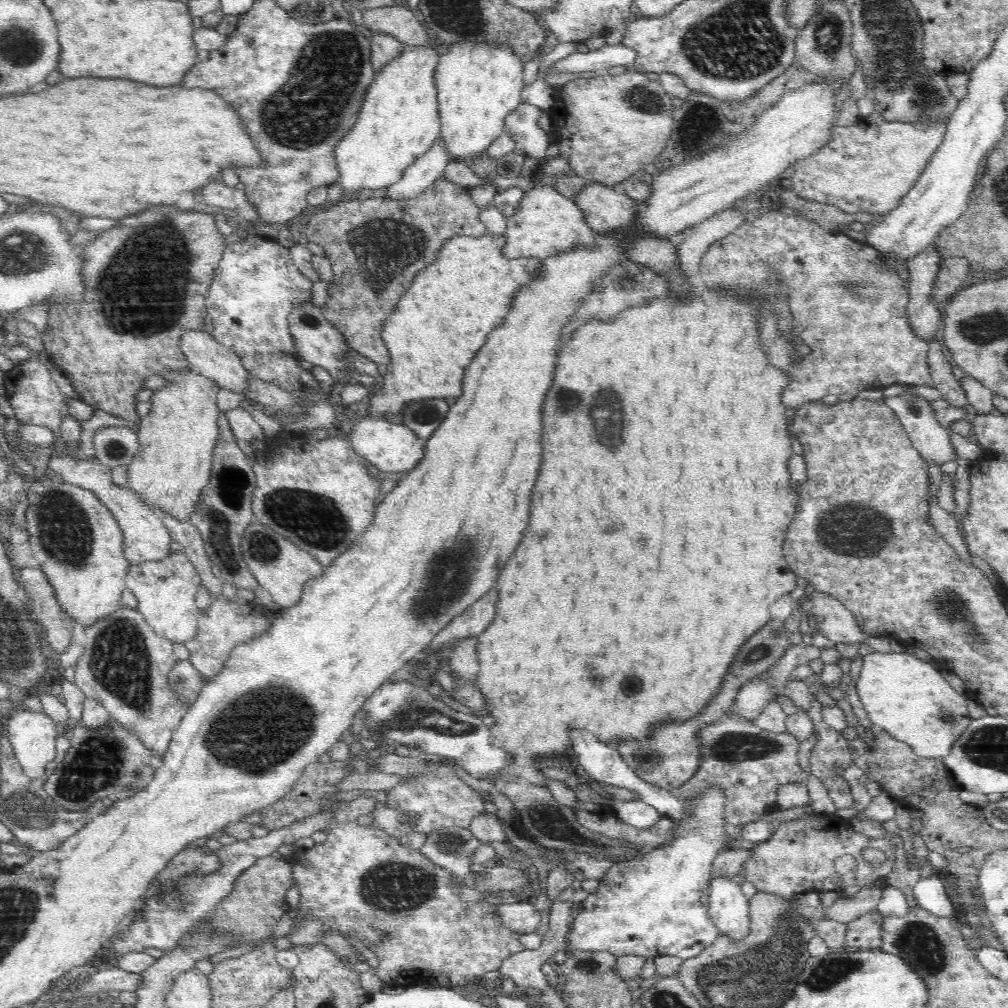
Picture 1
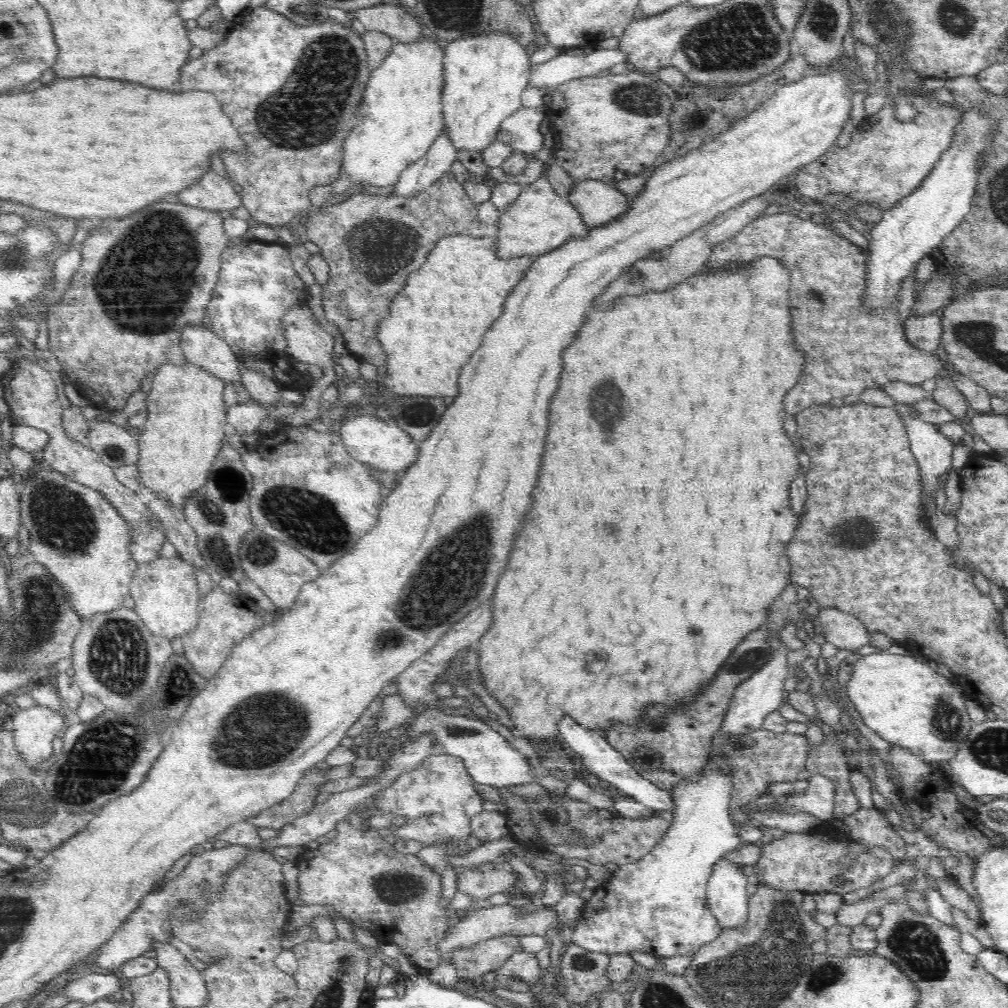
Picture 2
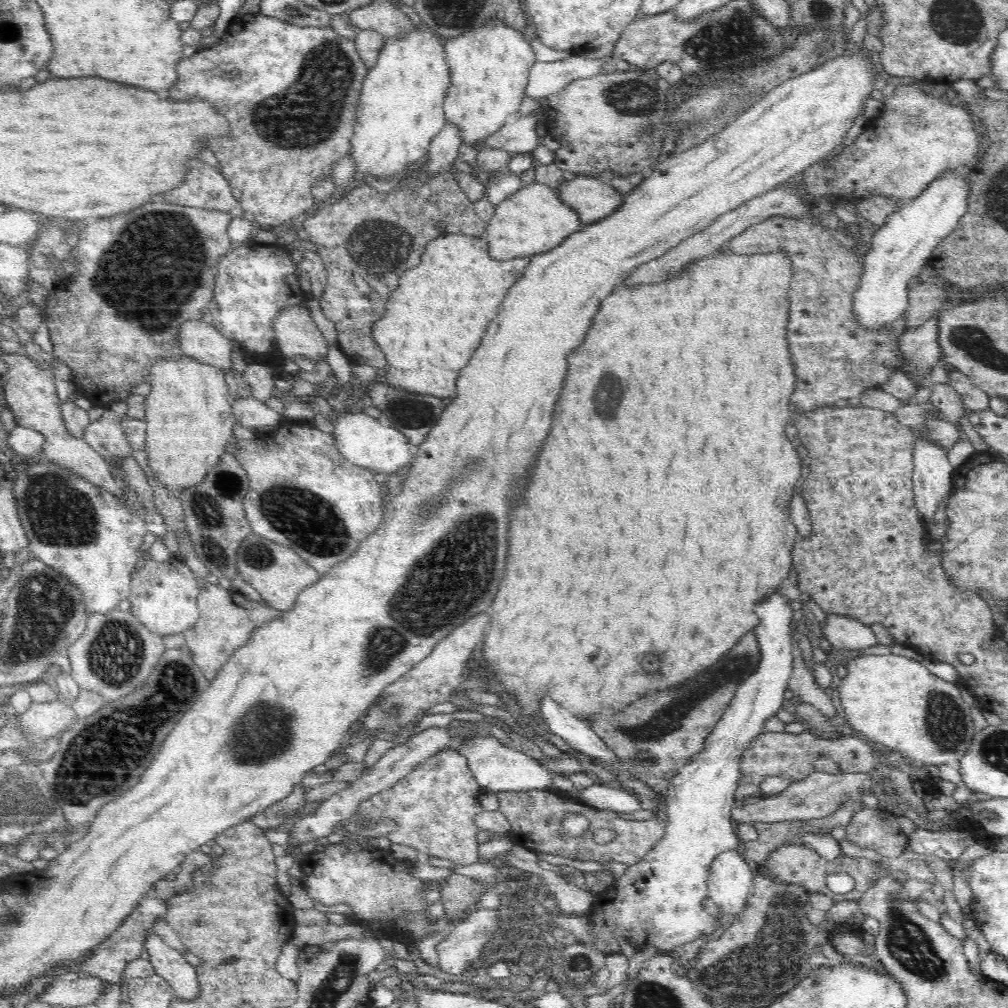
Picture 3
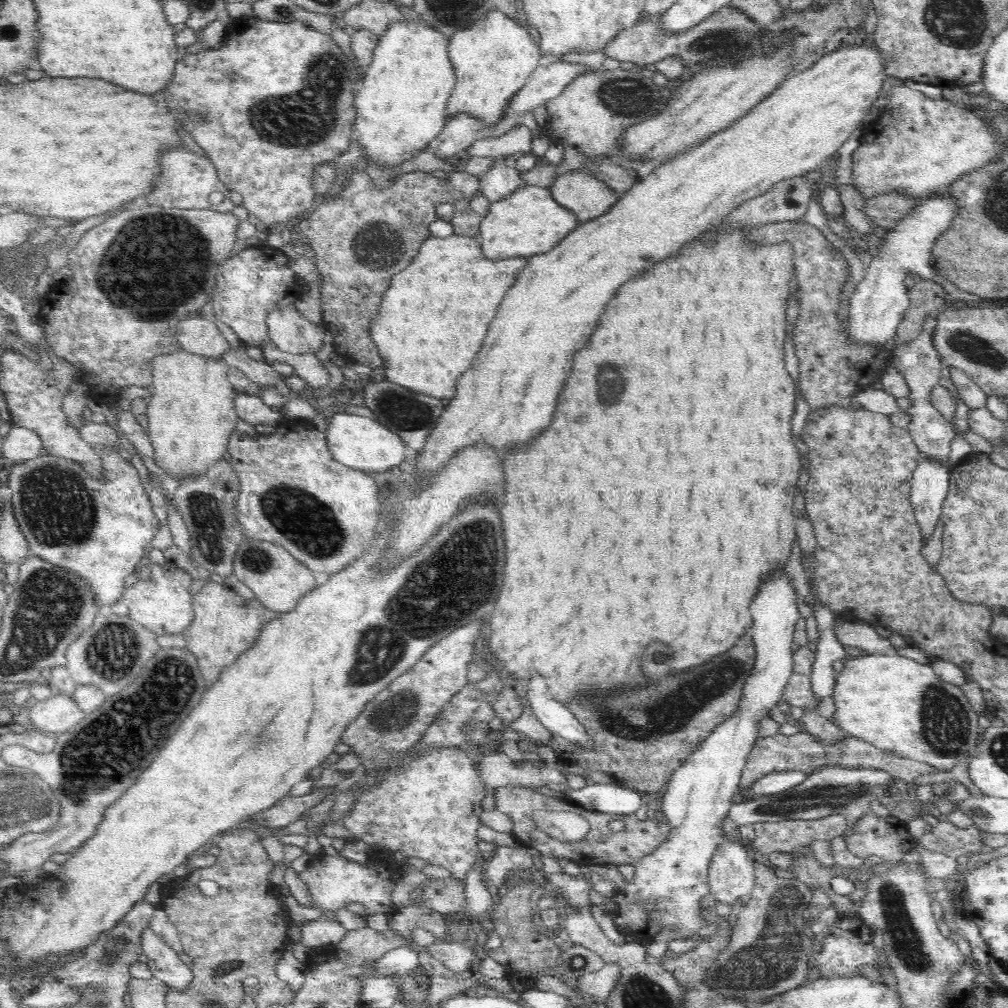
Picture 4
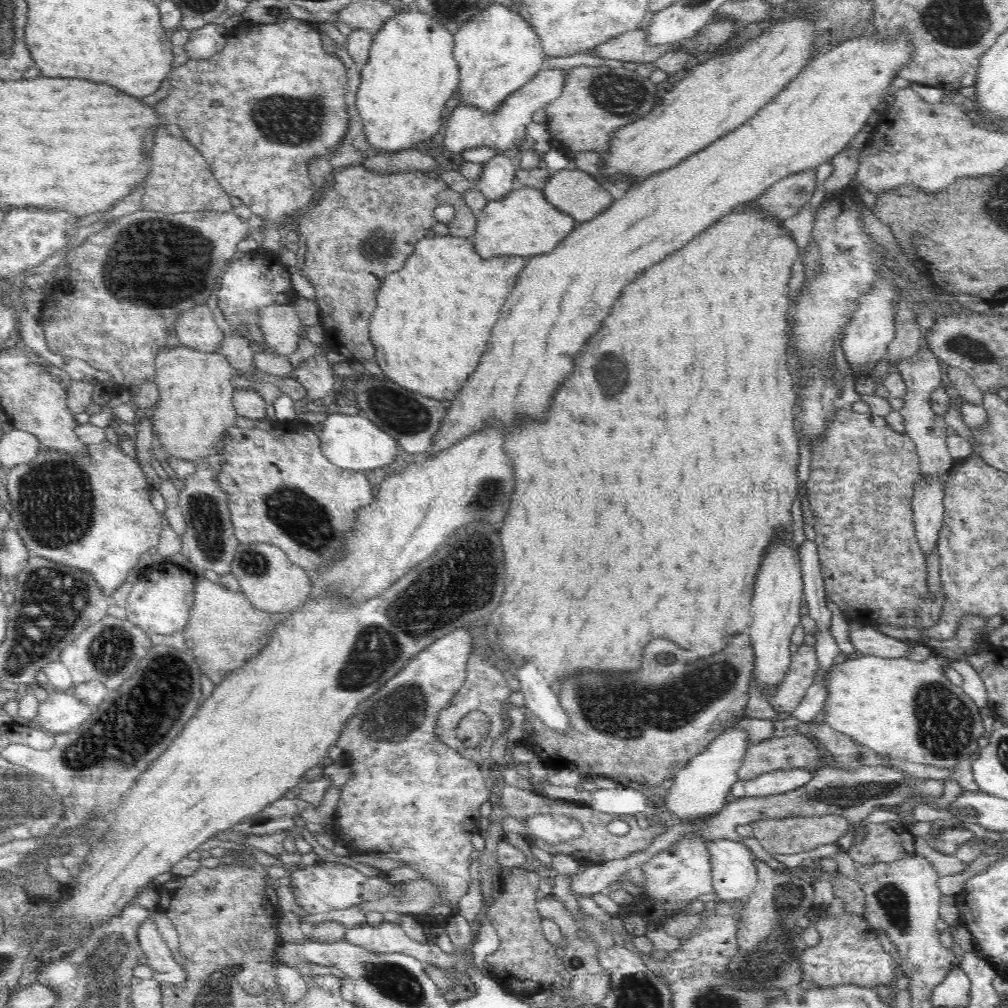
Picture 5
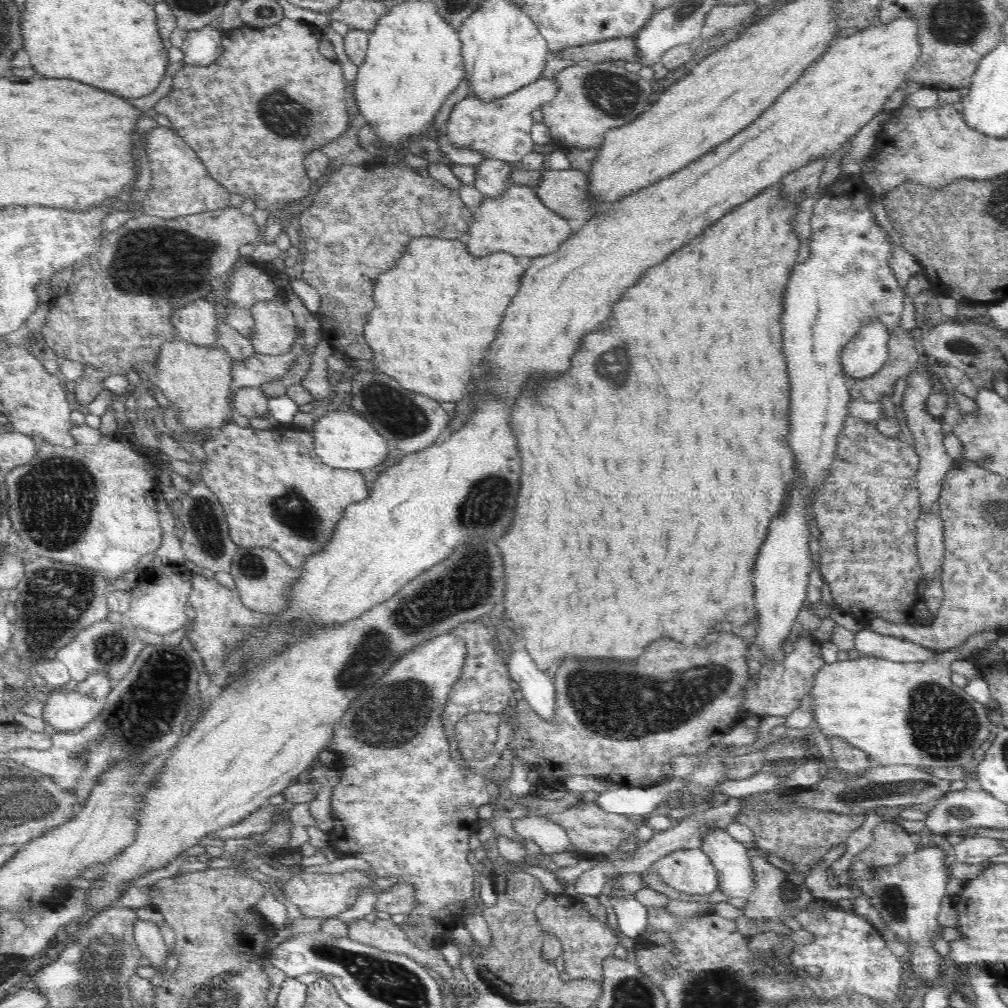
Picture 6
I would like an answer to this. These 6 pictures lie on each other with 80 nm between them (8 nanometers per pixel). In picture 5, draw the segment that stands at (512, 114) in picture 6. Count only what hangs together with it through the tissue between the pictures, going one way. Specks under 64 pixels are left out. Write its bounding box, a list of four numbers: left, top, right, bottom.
[444,69,567,161]

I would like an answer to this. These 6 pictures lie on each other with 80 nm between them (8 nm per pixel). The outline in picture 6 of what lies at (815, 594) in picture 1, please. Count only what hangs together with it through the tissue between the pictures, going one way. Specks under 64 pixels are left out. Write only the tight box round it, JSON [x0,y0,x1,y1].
[855,628,938,662]

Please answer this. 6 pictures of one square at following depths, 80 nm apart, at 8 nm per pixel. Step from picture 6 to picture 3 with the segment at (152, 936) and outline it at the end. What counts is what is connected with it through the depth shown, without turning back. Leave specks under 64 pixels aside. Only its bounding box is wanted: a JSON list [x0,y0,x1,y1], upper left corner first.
[143,933,199,1001]

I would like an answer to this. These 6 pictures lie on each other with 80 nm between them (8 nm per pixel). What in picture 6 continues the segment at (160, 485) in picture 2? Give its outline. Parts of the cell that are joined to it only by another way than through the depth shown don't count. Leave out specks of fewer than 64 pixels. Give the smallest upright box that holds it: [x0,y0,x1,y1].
[156,340,234,443]

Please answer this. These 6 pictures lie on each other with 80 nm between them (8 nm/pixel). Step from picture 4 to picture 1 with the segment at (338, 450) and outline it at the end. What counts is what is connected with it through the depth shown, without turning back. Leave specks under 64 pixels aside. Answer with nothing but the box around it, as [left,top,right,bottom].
[348,416,426,474]

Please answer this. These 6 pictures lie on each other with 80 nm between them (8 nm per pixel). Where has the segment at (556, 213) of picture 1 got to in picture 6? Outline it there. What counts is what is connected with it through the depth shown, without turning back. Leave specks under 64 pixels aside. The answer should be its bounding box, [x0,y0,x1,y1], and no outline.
[465,184,579,257]

